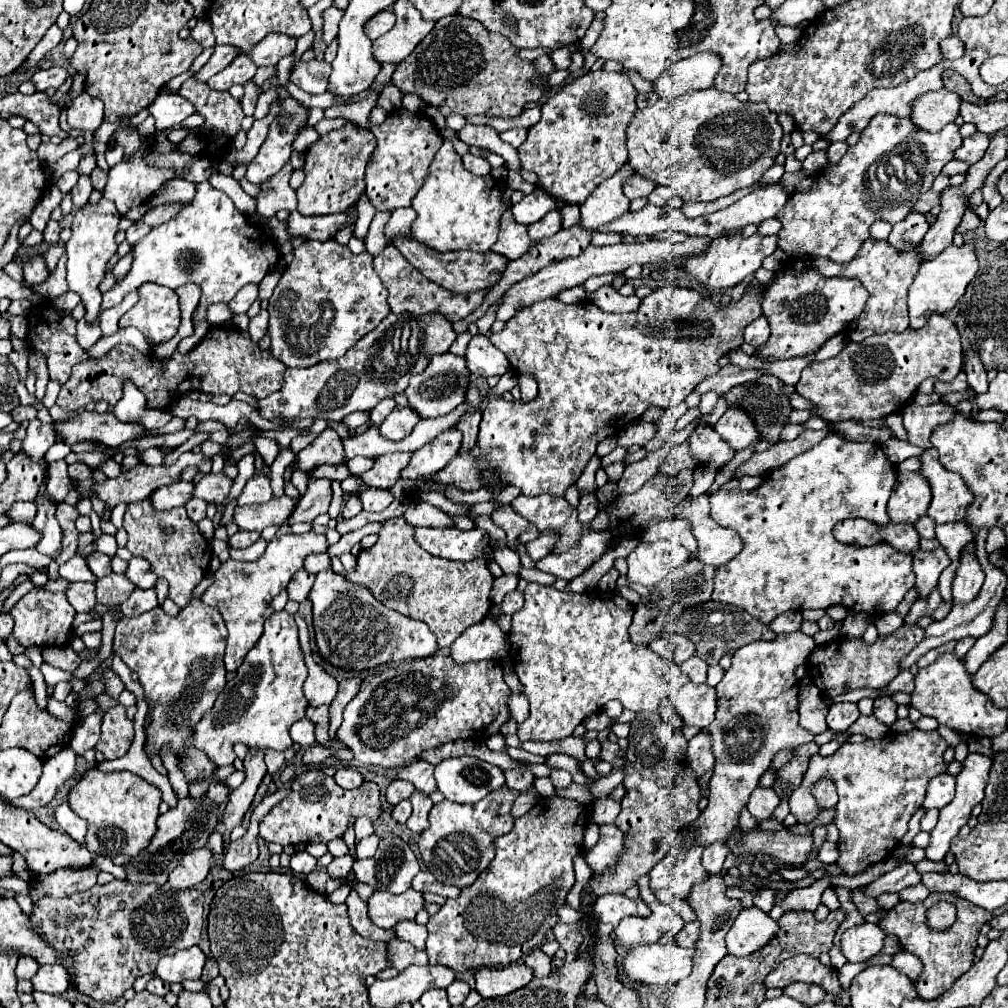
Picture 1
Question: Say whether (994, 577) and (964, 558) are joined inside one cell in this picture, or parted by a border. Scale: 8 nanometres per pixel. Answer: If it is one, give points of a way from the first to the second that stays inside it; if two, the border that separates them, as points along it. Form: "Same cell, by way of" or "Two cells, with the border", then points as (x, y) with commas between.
Two cells, with the border (954, 602), (969, 604), (971, 601), (976, 600), (985, 582), (985, 572), (981, 562), (977, 559), (975, 551)

